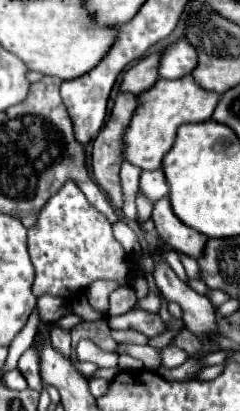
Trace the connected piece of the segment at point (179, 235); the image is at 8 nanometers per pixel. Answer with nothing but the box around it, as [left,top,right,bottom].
[151,197,207,259]

